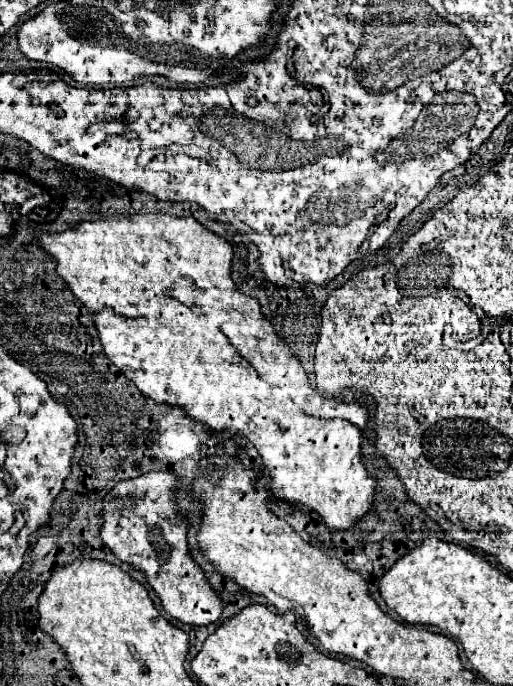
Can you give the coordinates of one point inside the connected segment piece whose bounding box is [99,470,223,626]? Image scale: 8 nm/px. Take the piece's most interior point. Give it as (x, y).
(140, 524)

